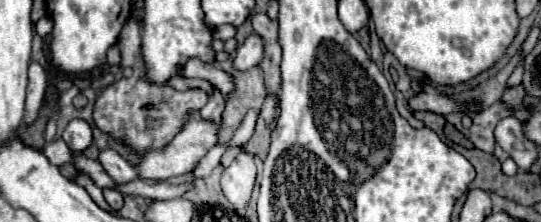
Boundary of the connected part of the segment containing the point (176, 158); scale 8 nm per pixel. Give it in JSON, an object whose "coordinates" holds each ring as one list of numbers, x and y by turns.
{"coordinates":[[190,120,184,126,184,130,166,148,142,152,140,154,140,162,132,164,132,166,138,172,138,176,144,178,144,180,152,180,152,182,170,180,174,176,182,176,182,174,192,172,196,168,196,164,200,162,200,158,204,158,206,152,214,144,218,144,218,130,216,130,216,126,212,122,206,122,206,120]]}

